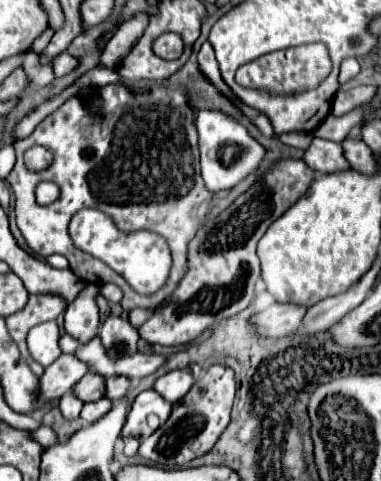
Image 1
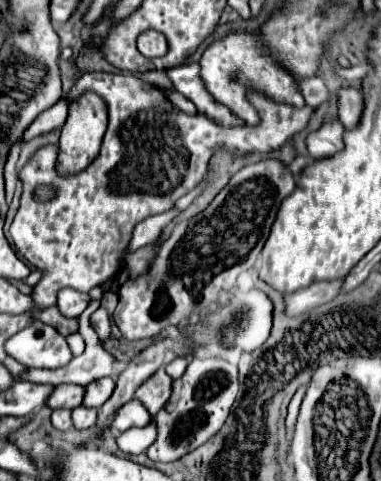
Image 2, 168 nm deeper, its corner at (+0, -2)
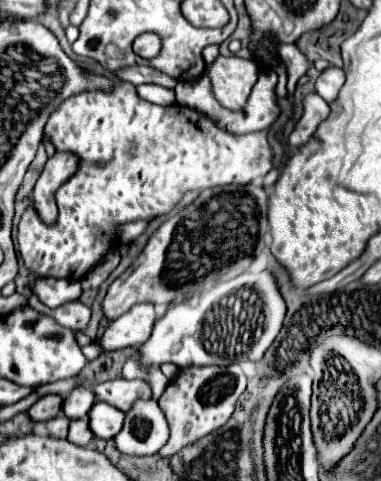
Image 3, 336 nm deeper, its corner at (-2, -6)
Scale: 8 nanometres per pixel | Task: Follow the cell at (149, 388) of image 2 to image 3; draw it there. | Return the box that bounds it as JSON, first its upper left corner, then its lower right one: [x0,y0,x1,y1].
[93,379,151,411]

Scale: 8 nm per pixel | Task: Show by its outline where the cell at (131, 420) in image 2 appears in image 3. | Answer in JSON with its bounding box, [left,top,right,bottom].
[89,403,125,439]

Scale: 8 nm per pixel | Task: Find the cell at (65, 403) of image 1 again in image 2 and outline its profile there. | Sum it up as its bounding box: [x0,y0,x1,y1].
[51,409,73,431]

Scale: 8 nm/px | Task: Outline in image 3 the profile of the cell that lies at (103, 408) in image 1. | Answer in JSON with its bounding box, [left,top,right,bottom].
[67,419,93,447]

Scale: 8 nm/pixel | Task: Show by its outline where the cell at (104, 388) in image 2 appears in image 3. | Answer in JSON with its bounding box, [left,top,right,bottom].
[63,387,95,419]

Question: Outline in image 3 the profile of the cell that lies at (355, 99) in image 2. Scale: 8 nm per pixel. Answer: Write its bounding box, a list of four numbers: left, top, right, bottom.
[315,65,345,101]

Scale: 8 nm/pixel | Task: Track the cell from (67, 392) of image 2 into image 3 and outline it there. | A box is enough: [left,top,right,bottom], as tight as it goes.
[27,395,63,423]

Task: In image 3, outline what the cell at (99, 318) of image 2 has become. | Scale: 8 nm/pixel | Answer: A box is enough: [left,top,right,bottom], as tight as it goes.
[29,294,91,331]

